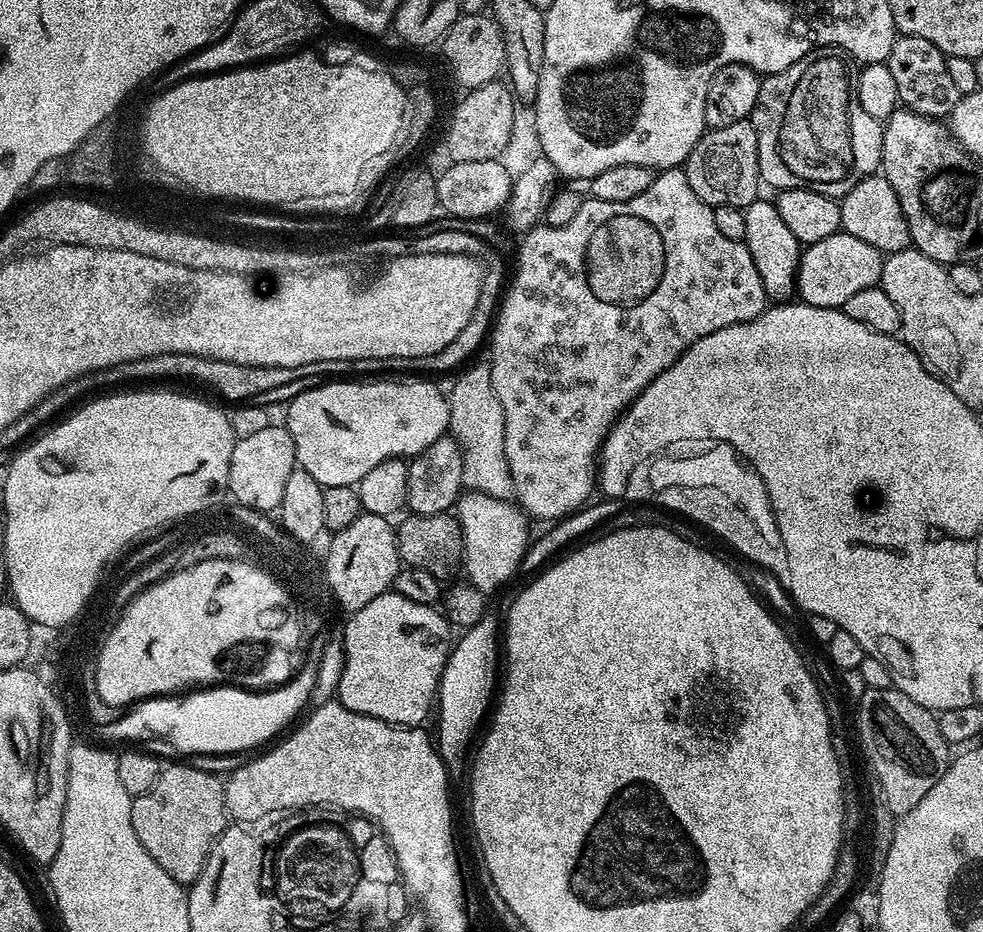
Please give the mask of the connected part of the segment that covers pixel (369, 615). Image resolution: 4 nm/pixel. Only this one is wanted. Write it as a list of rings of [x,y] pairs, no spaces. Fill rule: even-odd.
[[[395,590],[383,592],[374,602],[366,602],[356,612],[347,617],[348,624],[343,625],[345,640],[345,666],[341,682],[336,688],[338,702],[346,710],[378,718],[393,726],[420,726],[425,722],[428,711],[433,711],[438,700],[440,679],[452,651],[453,637],[448,637],[450,625],[443,611],[431,604],[410,602],[402,598]]]

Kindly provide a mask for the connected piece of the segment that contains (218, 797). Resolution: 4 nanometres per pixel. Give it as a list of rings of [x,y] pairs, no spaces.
[[[188,762],[161,767],[158,782],[146,794],[132,801],[132,821],[138,842],[146,846],[150,858],[174,878],[191,886],[199,878],[208,851],[230,823],[224,801],[224,780],[206,770],[194,769]]]

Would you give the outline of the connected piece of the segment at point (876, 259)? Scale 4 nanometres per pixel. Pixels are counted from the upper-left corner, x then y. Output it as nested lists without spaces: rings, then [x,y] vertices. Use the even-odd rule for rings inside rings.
[[[843,230],[807,245],[800,253],[795,295],[810,306],[843,309],[846,298],[879,285],[884,256],[874,246]]]

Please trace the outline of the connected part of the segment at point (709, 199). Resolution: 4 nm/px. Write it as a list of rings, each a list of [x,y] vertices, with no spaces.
[[[751,119],[721,128],[708,128],[682,167],[690,182],[690,190],[694,190],[702,202],[713,208],[734,206],[745,209],[751,206],[761,195],[762,189],[758,166],[758,134]]]

